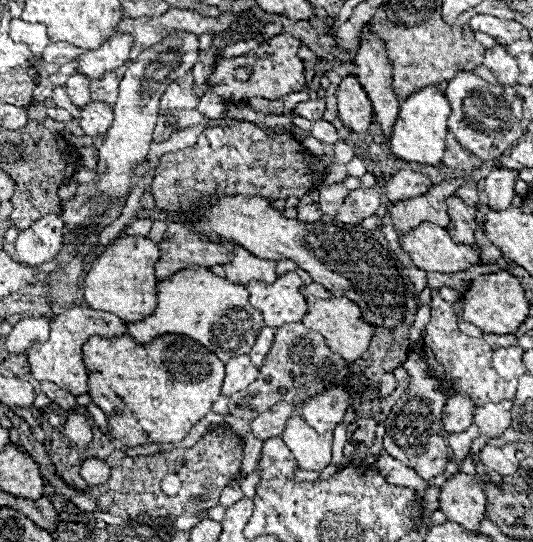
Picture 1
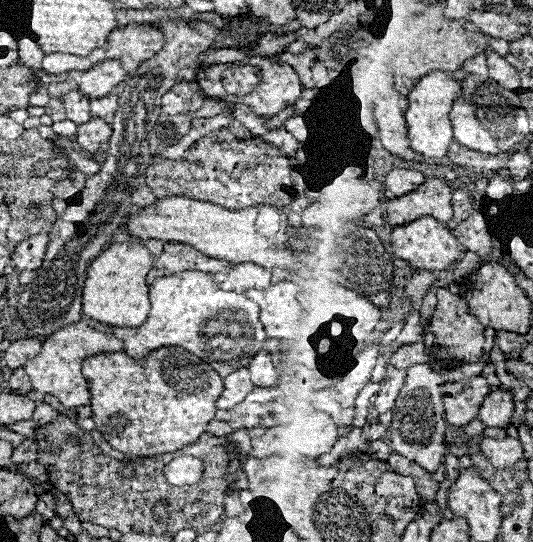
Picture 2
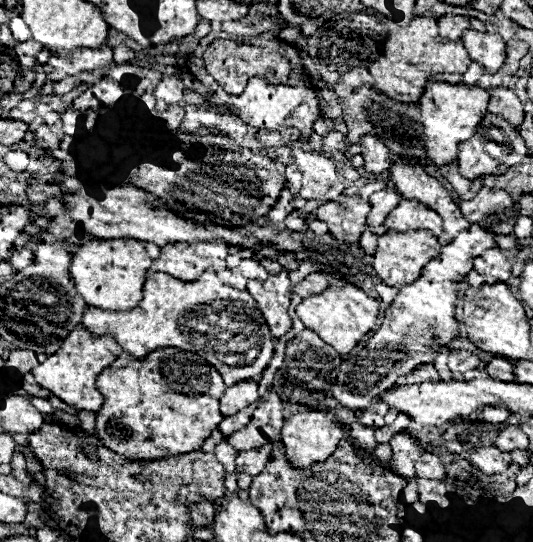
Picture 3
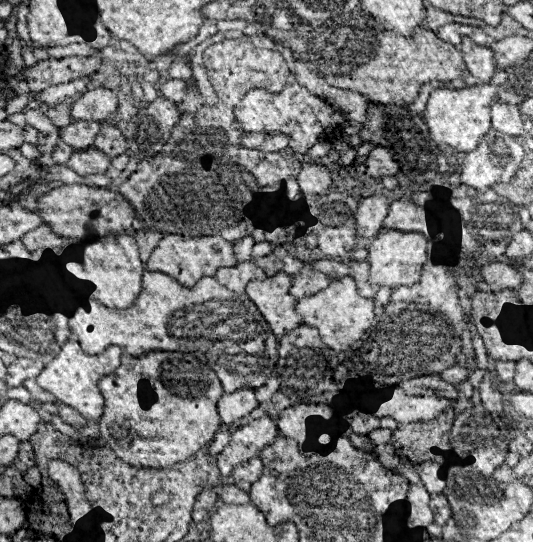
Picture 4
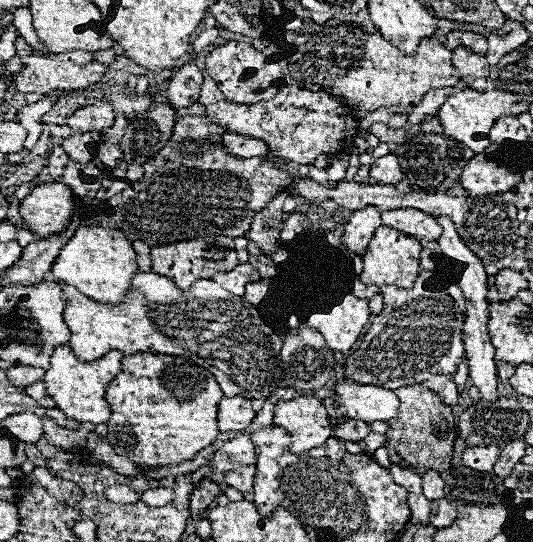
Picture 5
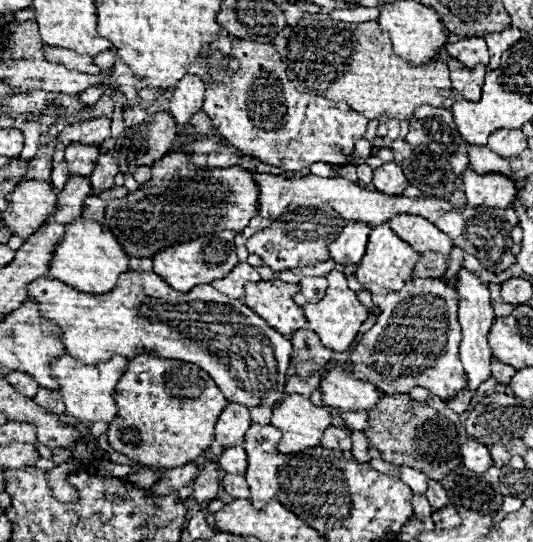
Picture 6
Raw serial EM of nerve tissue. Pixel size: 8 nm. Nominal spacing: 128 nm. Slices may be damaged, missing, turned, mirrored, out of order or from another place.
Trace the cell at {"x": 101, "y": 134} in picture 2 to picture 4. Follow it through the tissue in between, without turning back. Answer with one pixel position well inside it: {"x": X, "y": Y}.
{"x": 92, "y": 162}

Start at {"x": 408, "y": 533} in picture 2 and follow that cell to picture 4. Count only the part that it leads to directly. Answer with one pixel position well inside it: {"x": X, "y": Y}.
{"x": 418, "y": 516}

